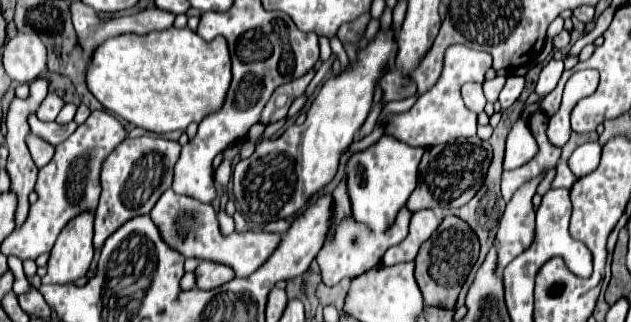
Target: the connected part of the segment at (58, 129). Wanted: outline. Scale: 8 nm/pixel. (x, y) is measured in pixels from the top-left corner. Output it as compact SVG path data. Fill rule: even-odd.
M30 114L30 130L32 130L36 136L44 138L46 142L50 142L50 144L54 144L54 146L60 144L60 142L64 142L76 128L78 128L76 122L70 122L70 124L60 126L60 124L56 124L56 122L40 122L40 120L36 118L36 114Z

